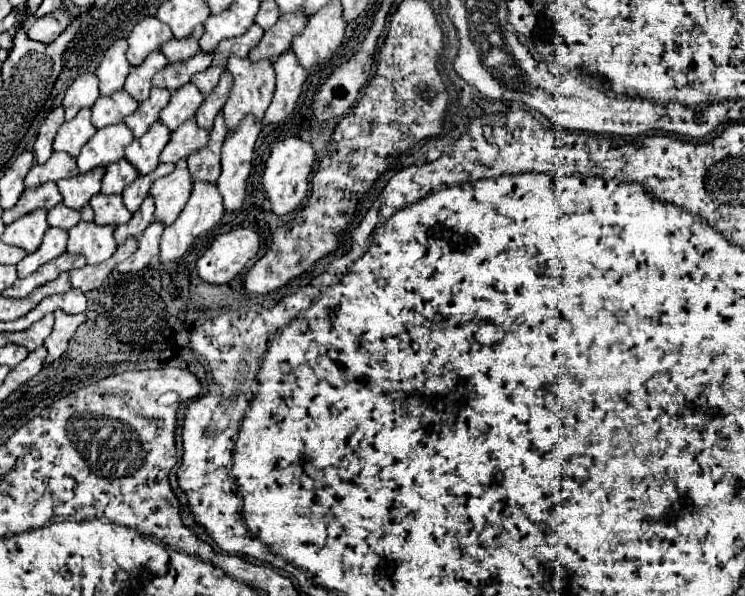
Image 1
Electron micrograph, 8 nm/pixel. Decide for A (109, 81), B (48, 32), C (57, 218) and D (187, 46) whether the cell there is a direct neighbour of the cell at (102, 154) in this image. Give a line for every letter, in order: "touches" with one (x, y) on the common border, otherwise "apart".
A: apart
B: apart
C: apart
D: apart

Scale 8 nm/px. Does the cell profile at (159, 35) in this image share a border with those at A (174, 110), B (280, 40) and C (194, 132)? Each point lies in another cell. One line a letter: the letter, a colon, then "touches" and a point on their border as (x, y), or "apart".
A: apart
B: apart
C: apart

